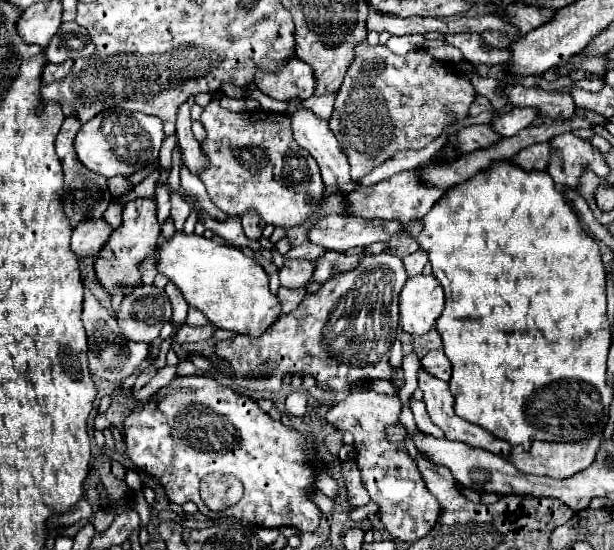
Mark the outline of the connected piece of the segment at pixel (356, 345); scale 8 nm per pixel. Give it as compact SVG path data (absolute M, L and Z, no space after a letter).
M390 253L362 257L354 271L336 275L320 291L308 293L294 311L280 315L264 335L234 335L216 343L214 353L236 373L234 391L244 395L252 391L278 393L286 373L300 373L300 377L310 373L320 387L332 391L348 391L350 381L390 379L388 357L396 339L398 297L406 279L404 263L398 257Z

